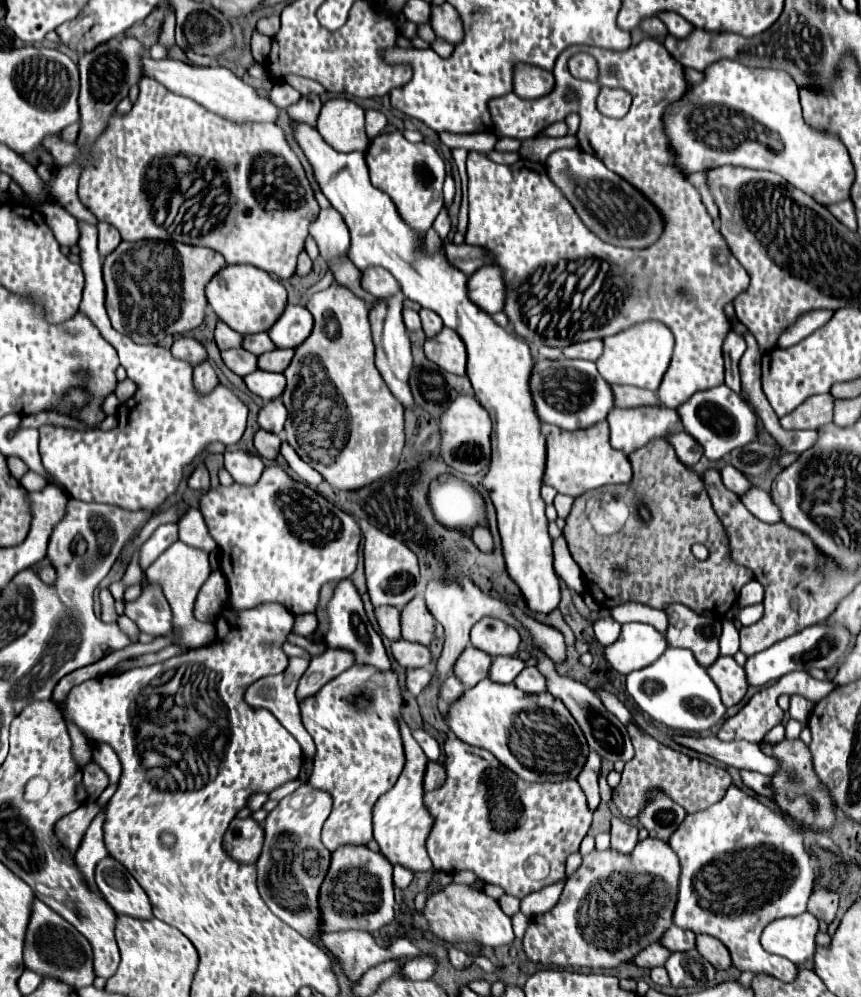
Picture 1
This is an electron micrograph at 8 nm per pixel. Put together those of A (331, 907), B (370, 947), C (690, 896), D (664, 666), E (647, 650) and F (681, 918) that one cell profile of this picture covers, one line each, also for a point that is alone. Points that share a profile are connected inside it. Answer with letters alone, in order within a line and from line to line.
A
B
C F
D
E

